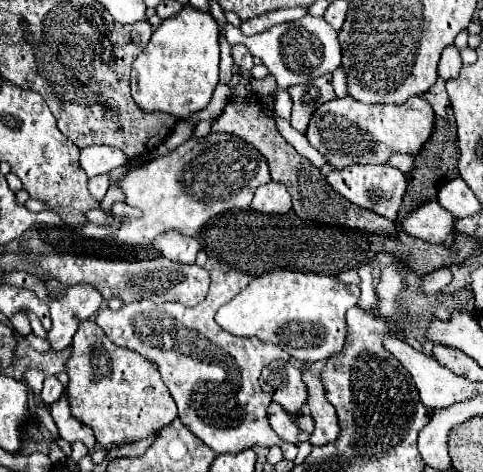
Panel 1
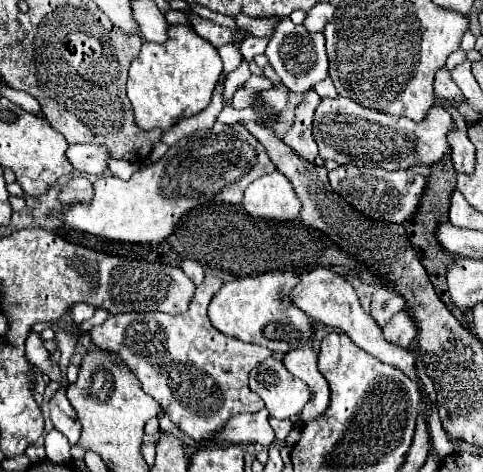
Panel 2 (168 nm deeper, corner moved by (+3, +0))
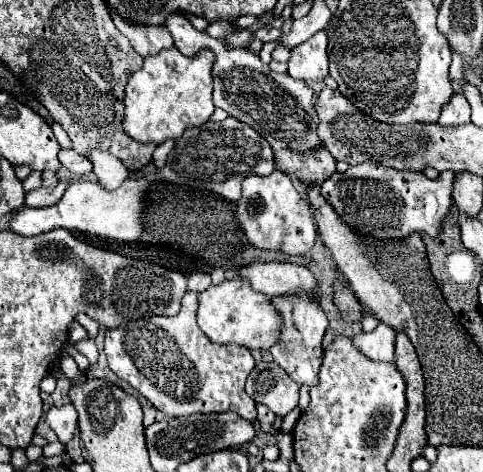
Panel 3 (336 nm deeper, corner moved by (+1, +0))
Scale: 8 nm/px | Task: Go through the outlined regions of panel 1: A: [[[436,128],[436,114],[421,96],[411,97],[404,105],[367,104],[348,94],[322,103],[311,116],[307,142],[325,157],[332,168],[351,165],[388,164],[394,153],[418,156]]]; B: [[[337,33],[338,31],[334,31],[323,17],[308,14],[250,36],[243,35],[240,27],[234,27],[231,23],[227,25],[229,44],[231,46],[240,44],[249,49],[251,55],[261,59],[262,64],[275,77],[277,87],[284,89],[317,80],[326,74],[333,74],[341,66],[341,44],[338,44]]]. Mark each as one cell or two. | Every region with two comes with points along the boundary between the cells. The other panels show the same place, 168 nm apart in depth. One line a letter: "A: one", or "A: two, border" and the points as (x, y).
A: one
B: one

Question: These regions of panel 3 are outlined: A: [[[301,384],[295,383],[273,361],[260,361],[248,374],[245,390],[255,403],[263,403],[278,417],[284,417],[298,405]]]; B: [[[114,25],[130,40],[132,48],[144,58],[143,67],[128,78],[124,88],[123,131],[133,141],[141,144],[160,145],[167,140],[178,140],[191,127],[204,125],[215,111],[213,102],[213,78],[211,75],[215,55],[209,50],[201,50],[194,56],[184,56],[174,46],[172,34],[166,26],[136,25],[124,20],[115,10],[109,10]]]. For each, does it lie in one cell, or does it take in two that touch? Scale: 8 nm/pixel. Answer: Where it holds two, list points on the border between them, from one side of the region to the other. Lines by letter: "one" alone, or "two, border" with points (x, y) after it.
A: one
B: two, border (175, 46), (164, 48), (144, 58)

